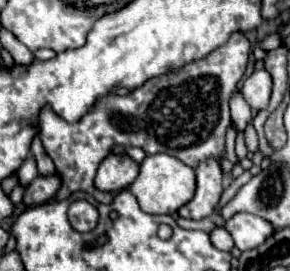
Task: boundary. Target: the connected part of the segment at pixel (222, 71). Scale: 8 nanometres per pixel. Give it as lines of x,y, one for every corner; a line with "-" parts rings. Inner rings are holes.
234,32
226,44
218,46
202,60
152,78
128,96
110,94
100,98
94,110
84,114
76,124
68,124
52,110
44,108
40,112
40,140
62,180
56,200
82,190
92,194
98,202
111,203
111,194
96,190
94,176
100,162
114,146
138,146
146,154
164,152
190,168
196,168
204,158
220,158
224,152
224,134
230,126
230,98
238,92
248,56
250,42
242,32

